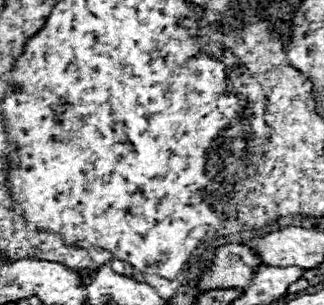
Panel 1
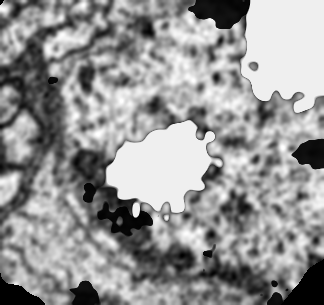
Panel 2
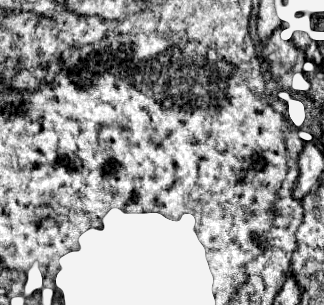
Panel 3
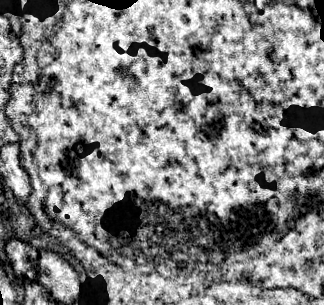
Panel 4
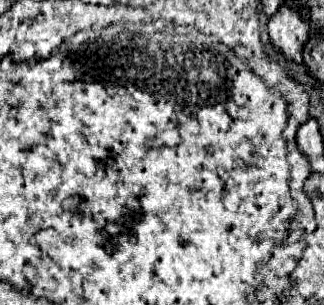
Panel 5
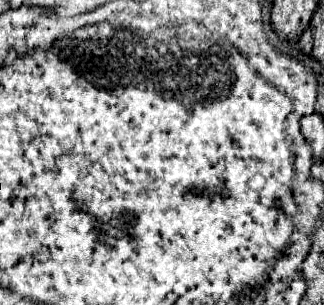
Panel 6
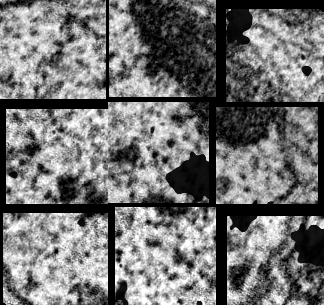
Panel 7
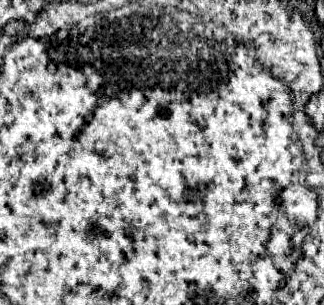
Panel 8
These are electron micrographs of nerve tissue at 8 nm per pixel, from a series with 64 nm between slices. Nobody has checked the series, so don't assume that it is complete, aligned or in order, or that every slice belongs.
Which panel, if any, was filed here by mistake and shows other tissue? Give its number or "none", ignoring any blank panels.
none

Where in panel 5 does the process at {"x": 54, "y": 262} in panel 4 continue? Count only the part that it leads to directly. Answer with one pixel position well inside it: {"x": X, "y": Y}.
{"x": 289, "y": 32}

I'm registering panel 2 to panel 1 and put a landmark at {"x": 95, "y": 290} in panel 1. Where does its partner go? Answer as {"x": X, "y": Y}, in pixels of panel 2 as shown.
{"x": 104, "y": 10}

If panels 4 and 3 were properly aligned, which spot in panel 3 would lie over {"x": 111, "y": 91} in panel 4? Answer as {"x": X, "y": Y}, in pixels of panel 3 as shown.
{"x": 201, "y": 222}

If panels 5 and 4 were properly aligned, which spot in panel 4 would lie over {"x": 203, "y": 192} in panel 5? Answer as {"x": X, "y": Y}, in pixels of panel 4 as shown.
{"x": 115, "y": 121}

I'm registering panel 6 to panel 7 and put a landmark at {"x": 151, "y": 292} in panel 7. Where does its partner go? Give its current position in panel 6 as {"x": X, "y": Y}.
{"x": 227, "y": 274}

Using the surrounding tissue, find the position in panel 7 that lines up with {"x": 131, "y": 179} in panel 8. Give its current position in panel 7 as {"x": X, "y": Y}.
{"x": 114, "y": 155}

